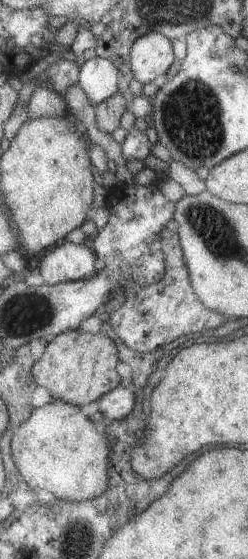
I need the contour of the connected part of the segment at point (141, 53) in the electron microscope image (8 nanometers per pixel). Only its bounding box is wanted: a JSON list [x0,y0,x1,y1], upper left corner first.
[132,32,174,84]

